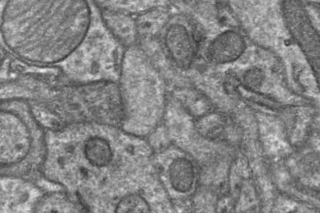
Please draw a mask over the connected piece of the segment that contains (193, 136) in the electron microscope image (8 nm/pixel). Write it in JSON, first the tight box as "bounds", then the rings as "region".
{"bounds":[161,90,237,168],"region":[[[169,90],[161,123],[167,128],[171,144],[191,155],[199,168],[221,159],[232,159],[233,163],[237,147],[223,138],[201,136],[195,128],[195,120]]]}

